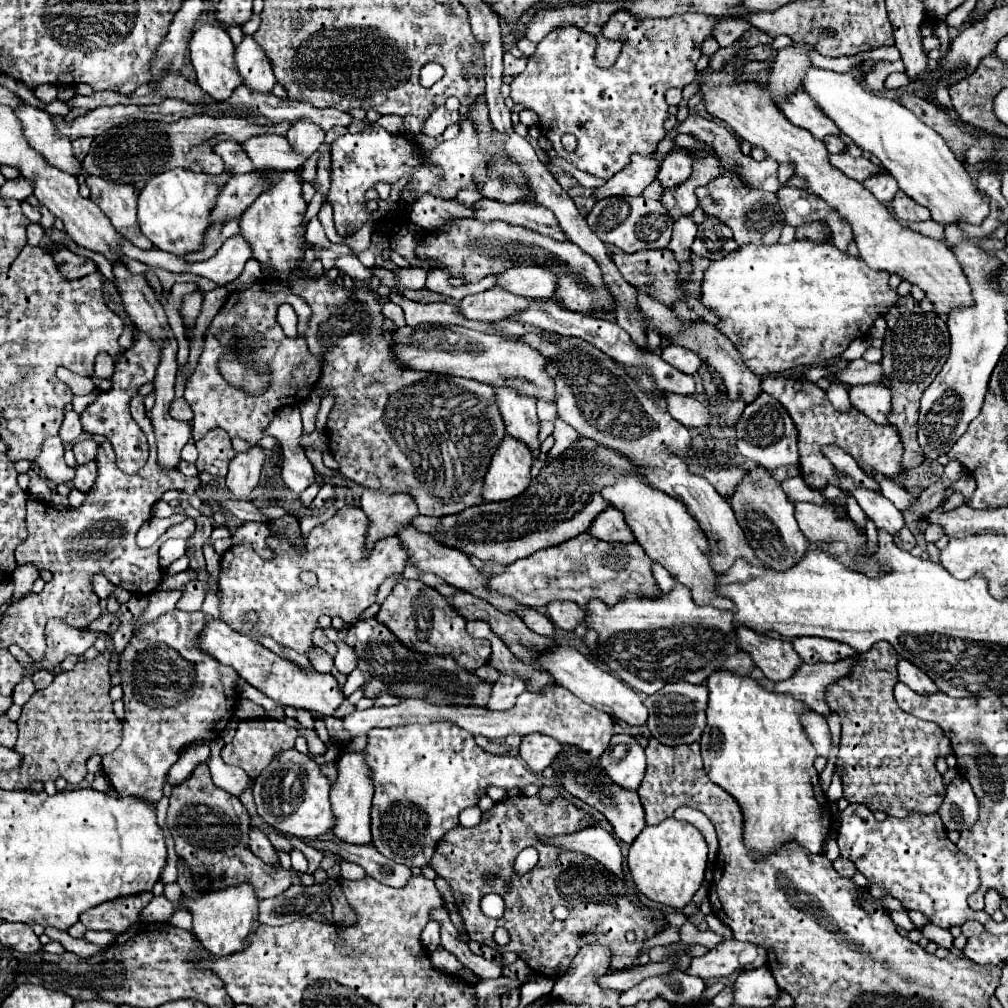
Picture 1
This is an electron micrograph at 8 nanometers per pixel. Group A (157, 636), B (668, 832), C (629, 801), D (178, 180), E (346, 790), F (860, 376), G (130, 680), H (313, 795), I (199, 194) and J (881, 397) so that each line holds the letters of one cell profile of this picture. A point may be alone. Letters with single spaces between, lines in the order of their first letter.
A G
B
C
D I
E
F
H
J

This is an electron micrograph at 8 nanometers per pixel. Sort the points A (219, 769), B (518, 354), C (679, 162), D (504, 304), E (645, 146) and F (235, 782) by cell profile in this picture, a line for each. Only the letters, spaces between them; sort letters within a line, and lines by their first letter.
A F
B
C
D
E

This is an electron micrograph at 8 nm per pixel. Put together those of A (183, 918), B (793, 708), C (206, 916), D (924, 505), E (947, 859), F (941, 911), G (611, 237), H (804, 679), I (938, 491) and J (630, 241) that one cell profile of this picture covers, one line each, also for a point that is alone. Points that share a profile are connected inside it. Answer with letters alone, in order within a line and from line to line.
A
B
C
D I
E F
G J
H

